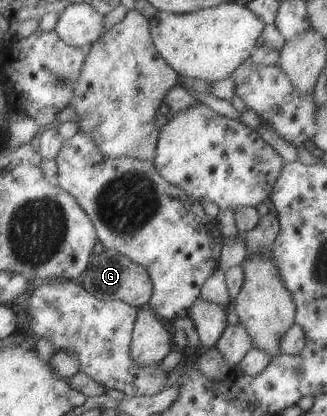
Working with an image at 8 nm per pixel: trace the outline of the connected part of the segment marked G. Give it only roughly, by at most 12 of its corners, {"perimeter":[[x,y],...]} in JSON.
{"perimeter":[[114,250],[92,256],[81,286],[136,309],[152,296],[146,270]]}

